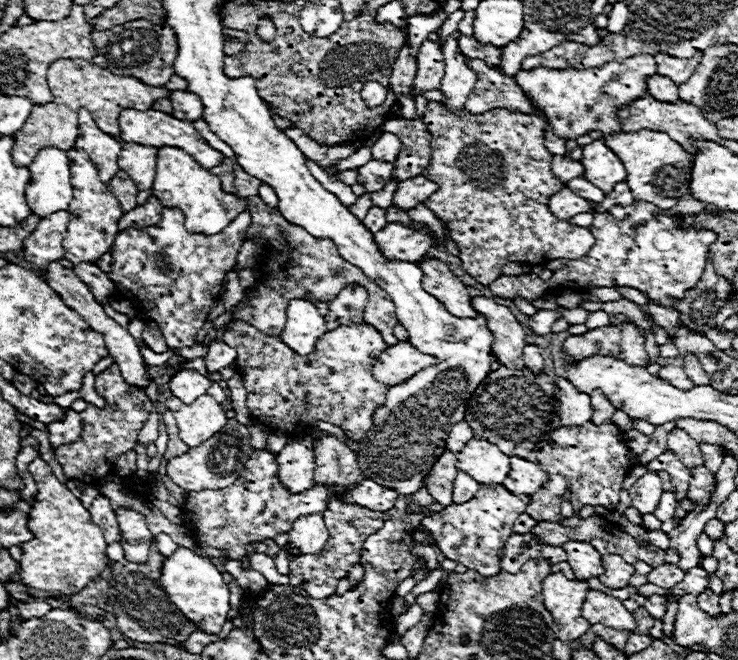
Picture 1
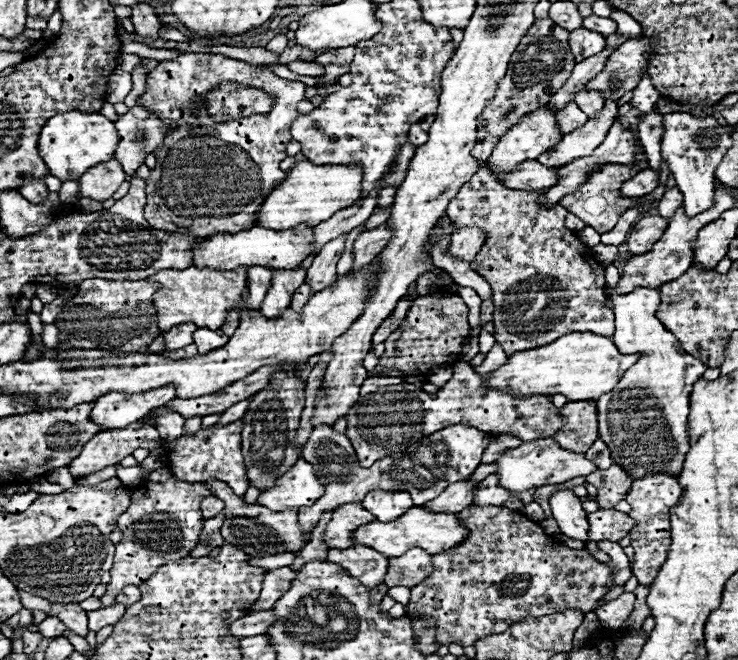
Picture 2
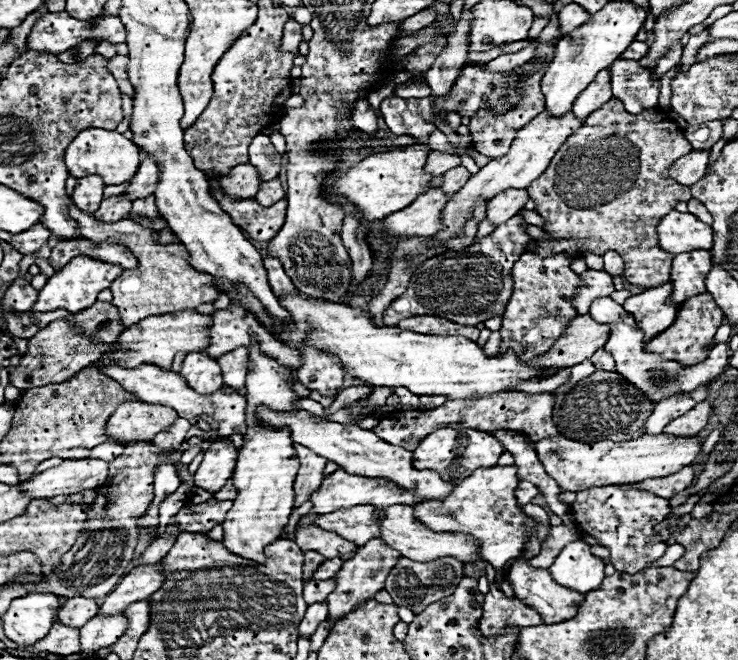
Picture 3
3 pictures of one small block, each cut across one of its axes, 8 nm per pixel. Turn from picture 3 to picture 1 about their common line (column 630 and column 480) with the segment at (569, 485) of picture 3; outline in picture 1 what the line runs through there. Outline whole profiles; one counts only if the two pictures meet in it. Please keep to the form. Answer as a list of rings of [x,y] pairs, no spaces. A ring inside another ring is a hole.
[[[472,438],[464,446],[464,450],[458,452],[458,470],[468,472],[468,476],[472,476],[480,484],[502,484],[510,472],[510,458],[504,452],[500,452],[496,444],[490,444],[488,440]]]

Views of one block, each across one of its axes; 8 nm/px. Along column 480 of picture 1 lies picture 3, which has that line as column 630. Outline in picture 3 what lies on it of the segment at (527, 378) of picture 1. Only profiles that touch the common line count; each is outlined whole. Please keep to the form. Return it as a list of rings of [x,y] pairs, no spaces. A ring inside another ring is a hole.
[[[596,370],[592,376],[578,380],[568,392],[554,394],[554,400],[554,424],[558,432],[578,442],[598,442],[604,438],[619,442],[642,436],[644,432],[640,430],[644,428],[646,418],[650,418],[656,406],[626,378],[606,370]]]

